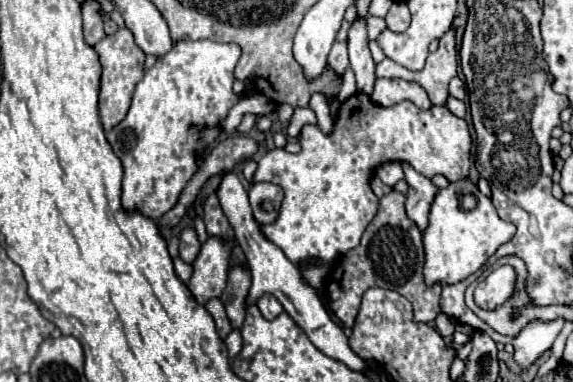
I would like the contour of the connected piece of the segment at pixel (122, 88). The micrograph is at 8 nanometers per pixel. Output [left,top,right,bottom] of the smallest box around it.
[95,29,145,131]

